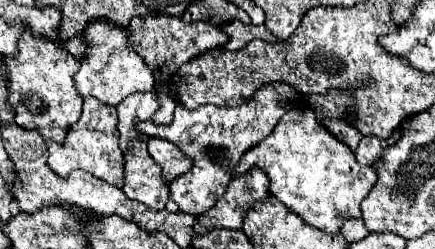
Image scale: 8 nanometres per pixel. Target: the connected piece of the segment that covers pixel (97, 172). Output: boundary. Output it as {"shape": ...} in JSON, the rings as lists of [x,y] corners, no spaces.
{"shape":[[[86,98],[82,106],[82,116],[76,124],[68,128],[66,140],[62,144],[56,144],[52,140],[46,140],[48,146],[48,166],[58,172],[60,176],[68,176],[72,170],[82,168],[90,172],[92,176],[118,186],[124,184],[124,160],[118,146],[118,128],[116,128],[116,108],[108,104],[100,104],[100,100]]]}

